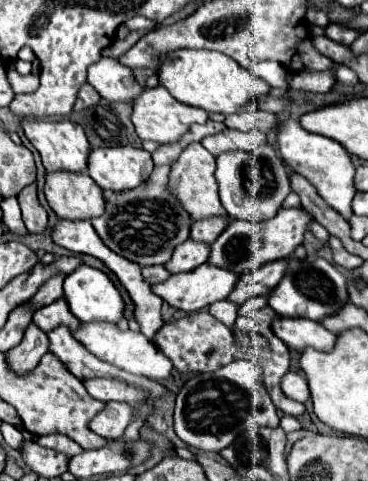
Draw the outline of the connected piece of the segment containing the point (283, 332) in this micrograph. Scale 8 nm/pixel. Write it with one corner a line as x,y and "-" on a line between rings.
278,316
272,322
272,332
292,350
302,352
304,348
312,346
316,350
328,352
332,350
336,336
328,332
320,322
312,320
292,320
288,316

